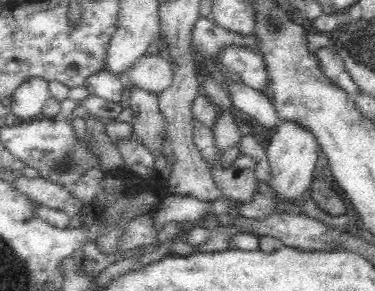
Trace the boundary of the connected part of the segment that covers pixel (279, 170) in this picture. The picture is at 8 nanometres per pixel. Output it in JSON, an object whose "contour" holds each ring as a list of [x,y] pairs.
{"contour":[[[281,120],[268,141],[265,153],[272,172],[272,178],[268,184],[276,190],[280,198],[298,200],[301,193],[304,193],[315,180],[313,175],[317,159],[321,154],[321,147],[314,133],[300,122]]]}

